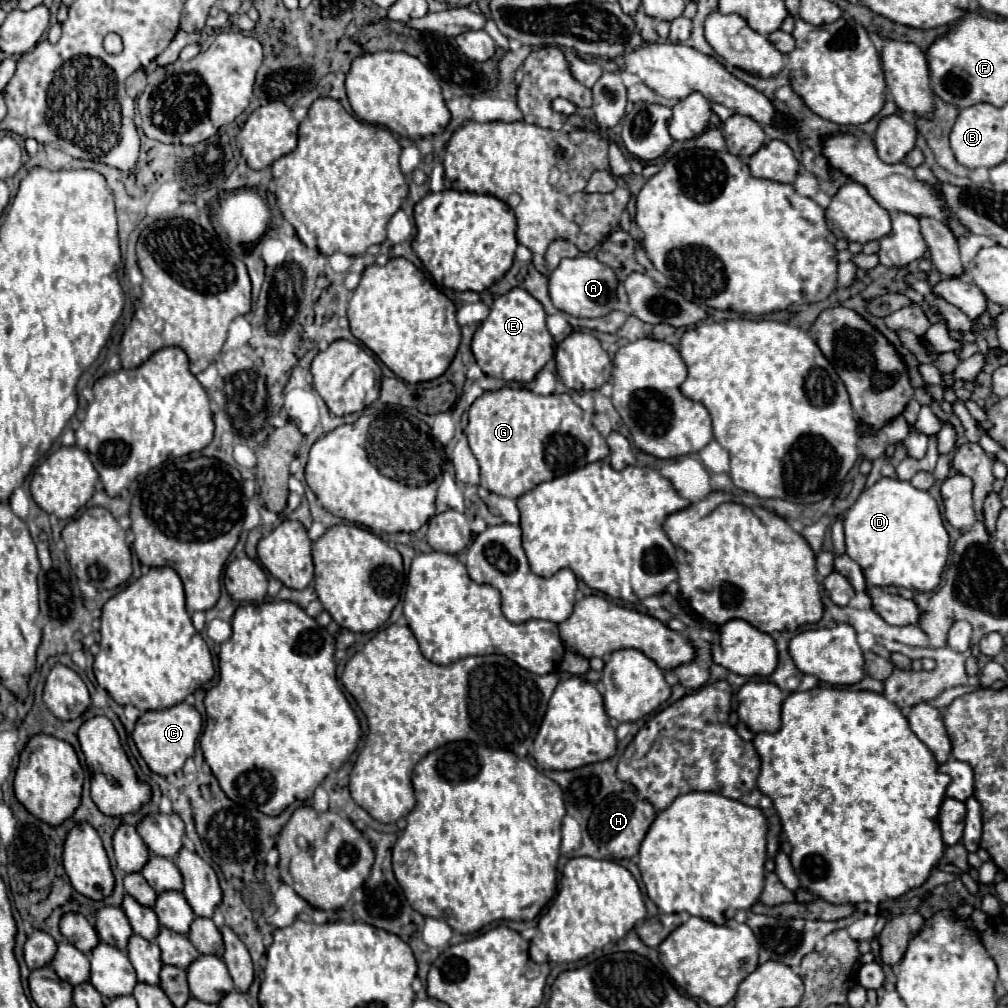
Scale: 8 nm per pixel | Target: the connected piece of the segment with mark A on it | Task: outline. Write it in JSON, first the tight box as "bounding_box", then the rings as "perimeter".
{"bounding_box":[548,255,618,317],"perimeter":[[[588,255],[564,259],[550,273],[550,281],[548,281],[548,291],[554,307],[574,317],[602,317],[618,309],[616,287],[618,287],[618,279],[614,271],[608,265],[602,265],[596,257],[588,257]]]}

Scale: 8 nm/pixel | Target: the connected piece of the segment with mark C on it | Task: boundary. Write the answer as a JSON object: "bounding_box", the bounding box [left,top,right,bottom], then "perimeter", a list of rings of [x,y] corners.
{"bounding_box":[132,701,202,777],"perimeter":[[[182,701],[182,703],[178,703],[174,707],[168,707],[168,709],[146,711],[136,721],[132,739],[134,739],[142,759],[146,761],[146,765],[154,773],[166,777],[170,773],[180,771],[184,761],[194,755],[194,747],[196,747],[196,739],[198,739],[200,731],[202,731],[202,717],[200,717],[200,713],[192,705]]]}

